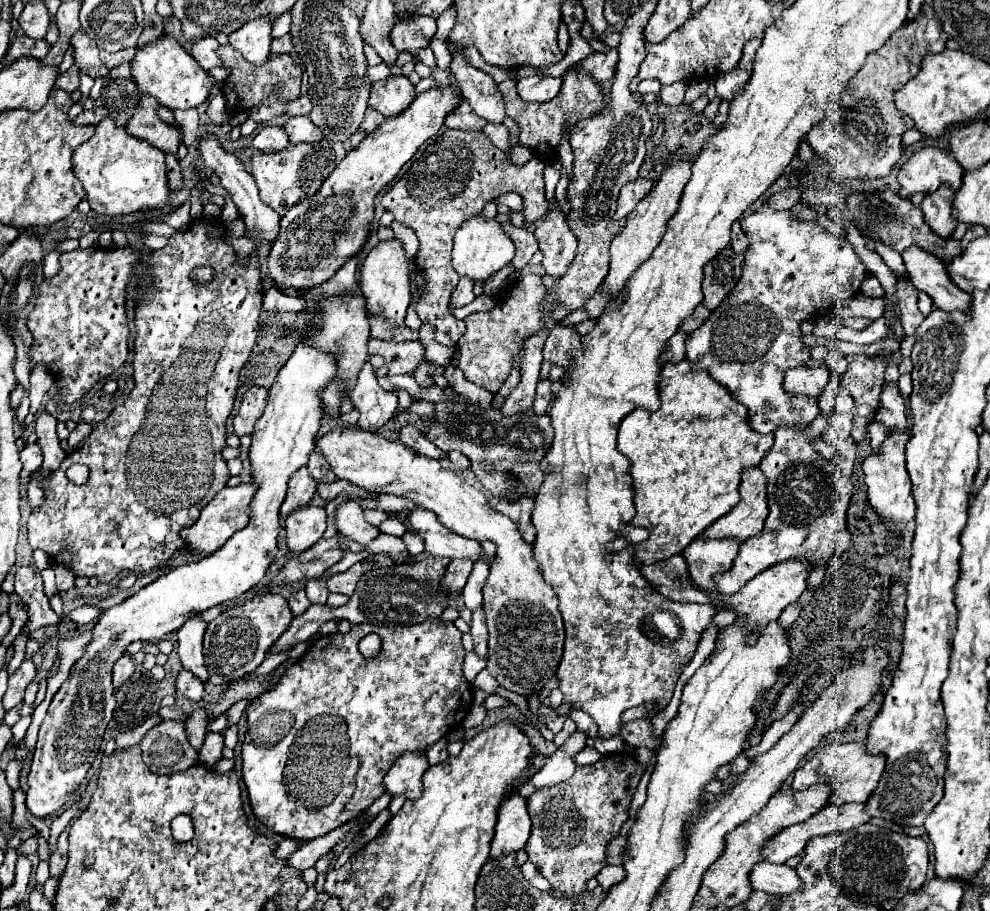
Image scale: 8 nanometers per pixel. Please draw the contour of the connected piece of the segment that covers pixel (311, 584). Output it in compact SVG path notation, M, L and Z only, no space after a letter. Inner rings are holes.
M320 576L320 578L308 578L306 582L306 596L312 604L326 604L326 598L328 598L328 588L326 588L326 582L328 578Z

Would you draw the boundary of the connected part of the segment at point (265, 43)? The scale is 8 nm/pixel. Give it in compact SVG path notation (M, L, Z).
M256 18L246 22L240 30L230 34L230 44L242 52L242 56L252 64L262 64L268 60L270 44L272 44L272 26L274 18Z

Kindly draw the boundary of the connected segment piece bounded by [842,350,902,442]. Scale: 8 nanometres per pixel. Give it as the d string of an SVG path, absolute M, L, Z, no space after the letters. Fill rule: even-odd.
M902 352L890 356L866 356L866 354L848 354L848 370L842 378L846 390L854 398L854 430L852 436L856 442L862 442L868 434L868 422L876 408L880 408L880 390L884 386L884 372L888 364L900 364Z

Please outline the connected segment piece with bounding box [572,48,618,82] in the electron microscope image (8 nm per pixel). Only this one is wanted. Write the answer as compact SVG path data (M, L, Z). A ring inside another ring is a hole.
M612 48L606 54L592 52L588 58L580 60L576 64L576 68L572 68L572 70L584 70L586 74L592 74L592 78L596 78L596 82L606 82L614 76L616 62L618 62L618 52L616 52L616 48Z

